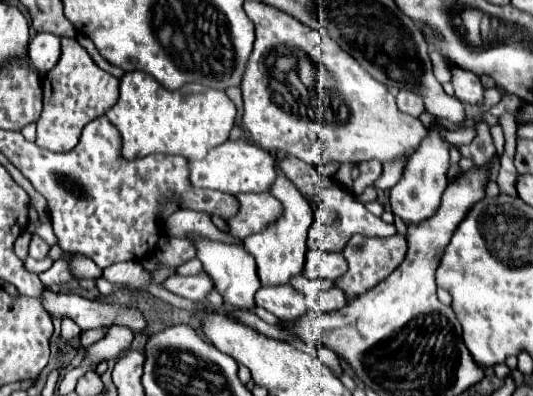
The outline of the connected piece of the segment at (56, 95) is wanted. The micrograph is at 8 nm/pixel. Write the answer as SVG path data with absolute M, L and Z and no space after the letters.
M69 37L61 39L61 59L47 75L41 77L41 85L43 113L37 121L35 143L41 149L57 153L71 151L77 145L83 127L89 121L105 115L111 109L111 105L115 105L115 101L119 99L119 79L99 69L89 57L89 53L75 39Z

